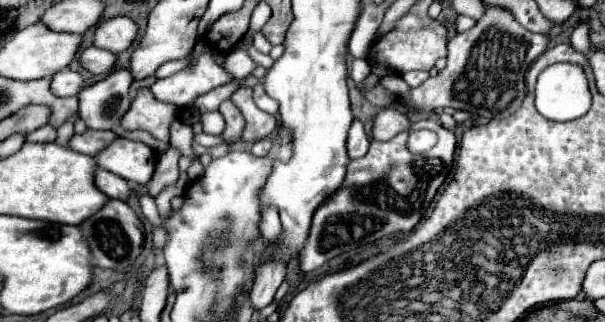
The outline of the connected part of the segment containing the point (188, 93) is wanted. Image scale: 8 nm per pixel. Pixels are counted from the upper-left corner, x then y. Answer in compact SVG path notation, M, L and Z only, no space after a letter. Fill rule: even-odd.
M207 52L199 58L199 62L195 64L193 70L185 68L169 78L155 80L155 84L149 90L157 100L185 108L185 106L193 106L197 96L201 96L217 86L223 86L231 80L233 80L233 76L227 74L221 66L217 66L211 52Z

